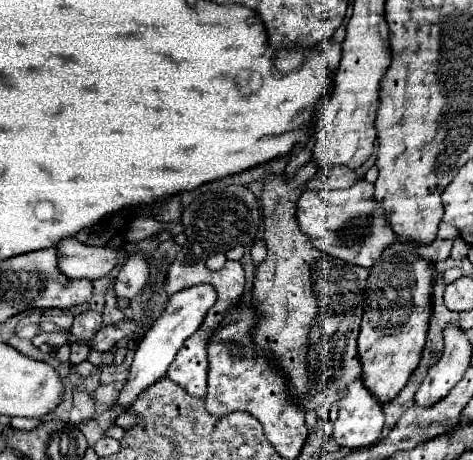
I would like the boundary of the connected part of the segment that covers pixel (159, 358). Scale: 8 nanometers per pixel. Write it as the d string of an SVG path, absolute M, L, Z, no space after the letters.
M194 285L194 287L188 287L176 295L172 295L168 299L168 305L166 309L162 311L162 315L156 319L156 323L152 323L152 327L148 329L148 333L144 333L144 337L140 339L138 347L136 347L136 353L134 353L134 361L132 361L132 369L130 369L130 377L128 377L128 383L126 387L122 389L116 405L120 411L126 411L128 405L132 405L132 401L140 395L140 391L144 391L148 385L154 385L156 381L160 381L170 363L174 361L178 349L182 347L182 343L194 333L198 331L198 327L202 325L208 309L216 303L216 289L212 285Z

